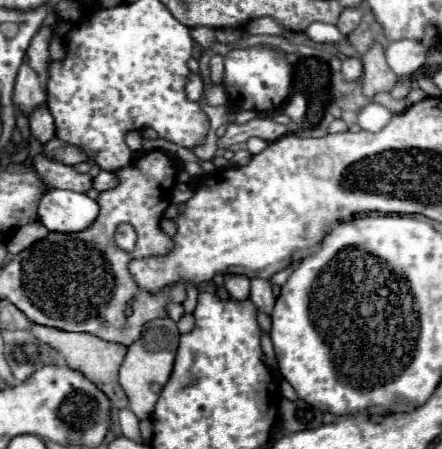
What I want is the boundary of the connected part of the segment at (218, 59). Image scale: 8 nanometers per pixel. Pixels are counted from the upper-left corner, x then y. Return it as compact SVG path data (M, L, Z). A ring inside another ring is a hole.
M212 55L210 59L210 79L212 83L220 85L222 83L222 55Z

